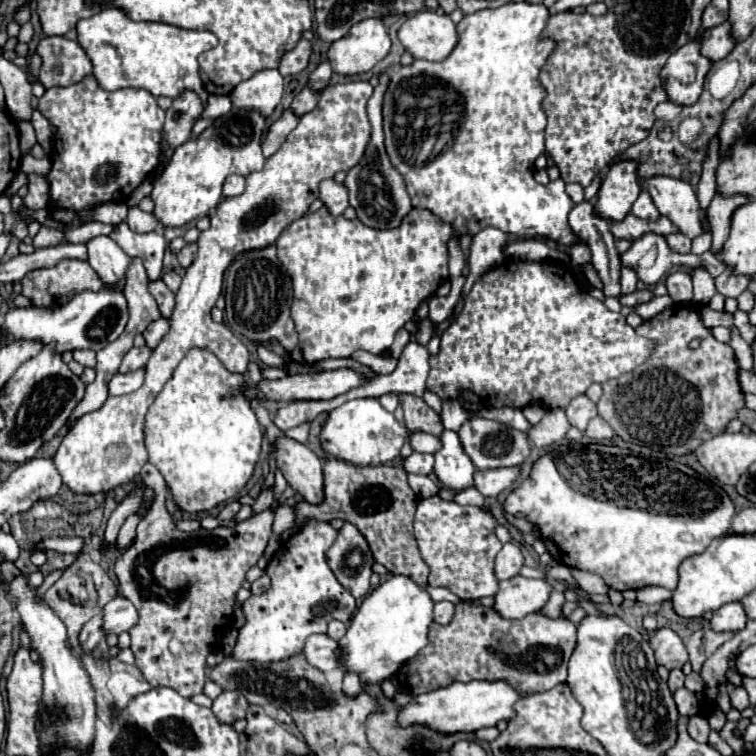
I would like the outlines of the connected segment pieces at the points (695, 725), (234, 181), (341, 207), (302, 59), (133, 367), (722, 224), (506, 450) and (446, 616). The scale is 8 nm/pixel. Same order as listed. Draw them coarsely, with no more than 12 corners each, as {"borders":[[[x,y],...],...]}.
{"borders":[[[705,715],[689,717],[687,733],[707,743],[709,727]],[[229,175],[223,197],[235,197],[245,191],[245,177]],[[335,179],[321,183],[319,197],[333,215],[349,205],[347,187]],[[301,39],[279,63],[281,75],[295,75],[307,67],[311,41]],[[133,347],[119,367],[121,373],[147,365],[151,347]],[[715,193],[707,213],[713,253],[729,239],[731,215],[747,195]],[[481,419],[459,429],[465,453],[481,471],[521,465],[525,431]],[[449,601],[435,603],[435,623],[449,623],[455,605]]]}

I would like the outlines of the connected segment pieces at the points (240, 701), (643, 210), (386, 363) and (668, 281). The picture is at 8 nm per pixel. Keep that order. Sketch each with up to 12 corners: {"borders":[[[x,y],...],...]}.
{"borders":[[[223,691],[213,701],[221,723],[245,717],[249,703],[239,691]],[[641,191],[631,213],[655,221],[659,211],[647,191]],[[355,351],[351,357],[369,369],[393,373],[395,357],[383,359],[367,351]],[[675,271],[665,277],[665,287],[675,303],[693,299],[691,275]]]}

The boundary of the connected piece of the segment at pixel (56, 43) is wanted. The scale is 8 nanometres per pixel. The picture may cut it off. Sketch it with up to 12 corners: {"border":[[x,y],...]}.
{"border":[[41,39],[39,81],[73,85],[91,73],[77,41]]}

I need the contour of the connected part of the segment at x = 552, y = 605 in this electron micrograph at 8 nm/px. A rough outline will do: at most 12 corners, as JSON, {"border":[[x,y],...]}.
{"border":[[555,591],[541,613],[547,617],[559,617],[565,595]]}

